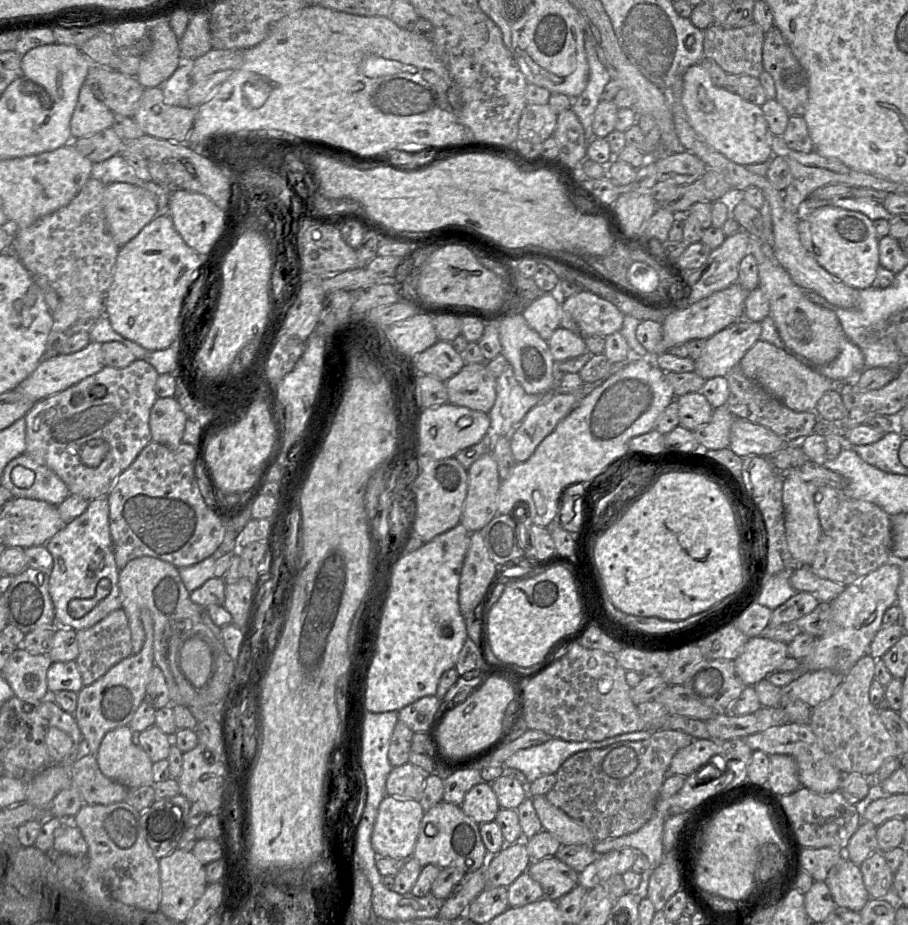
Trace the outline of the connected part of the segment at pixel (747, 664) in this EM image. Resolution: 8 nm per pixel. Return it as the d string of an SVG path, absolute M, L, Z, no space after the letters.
M757 636L748 639L734 666L746 686L755 686L777 671L787 657L788 644Z

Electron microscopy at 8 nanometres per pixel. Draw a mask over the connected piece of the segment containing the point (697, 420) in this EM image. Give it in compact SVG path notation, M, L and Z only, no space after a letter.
M700 392L676 397L675 401L678 404L679 426L694 431L710 421L714 409Z

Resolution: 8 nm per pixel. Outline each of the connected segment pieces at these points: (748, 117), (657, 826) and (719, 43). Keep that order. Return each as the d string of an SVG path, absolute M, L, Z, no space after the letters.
M701 63L690 66L682 77L681 102L688 122L709 146L739 165L763 163L772 155L768 144L768 123L762 108L737 93L716 87Z
M654 812L653 816L638 831L595 843L592 848L597 856L624 848L634 849L648 858L650 869L654 870L661 864L664 855L662 837L665 820L663 814Z
M755 22L740 28L725 28L712 24L704 30L704 58L716 62L727 74L749 75L759 78L763 68L765 32Z

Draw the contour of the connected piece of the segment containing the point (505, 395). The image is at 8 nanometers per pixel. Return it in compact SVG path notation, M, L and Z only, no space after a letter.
M508 364L496 380L496 400L488 412L491 433L494 437L509 436L526 414L545 398L545 395L526 393Z

